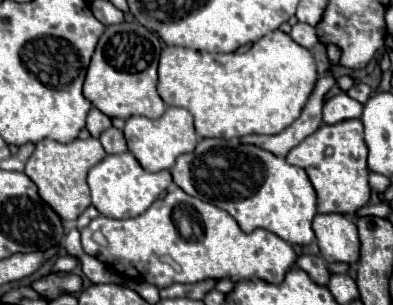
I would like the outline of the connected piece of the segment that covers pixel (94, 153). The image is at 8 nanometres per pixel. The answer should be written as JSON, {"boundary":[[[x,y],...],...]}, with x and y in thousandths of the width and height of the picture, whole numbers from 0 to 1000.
{"boundary":[[[247,452],[221,459],[186,459],[176,472],[155,472],[140,459],[104,459],[89,479],[89,498],[64,538],[64,570],[94,603],[99,643],[160,715],[160,721],[191,721],[221,675],[232,675],[226,649],[226,610],[216,597],[226,551],[237,551],[247,531],[257,531],[272,511],[257,466]]]}

